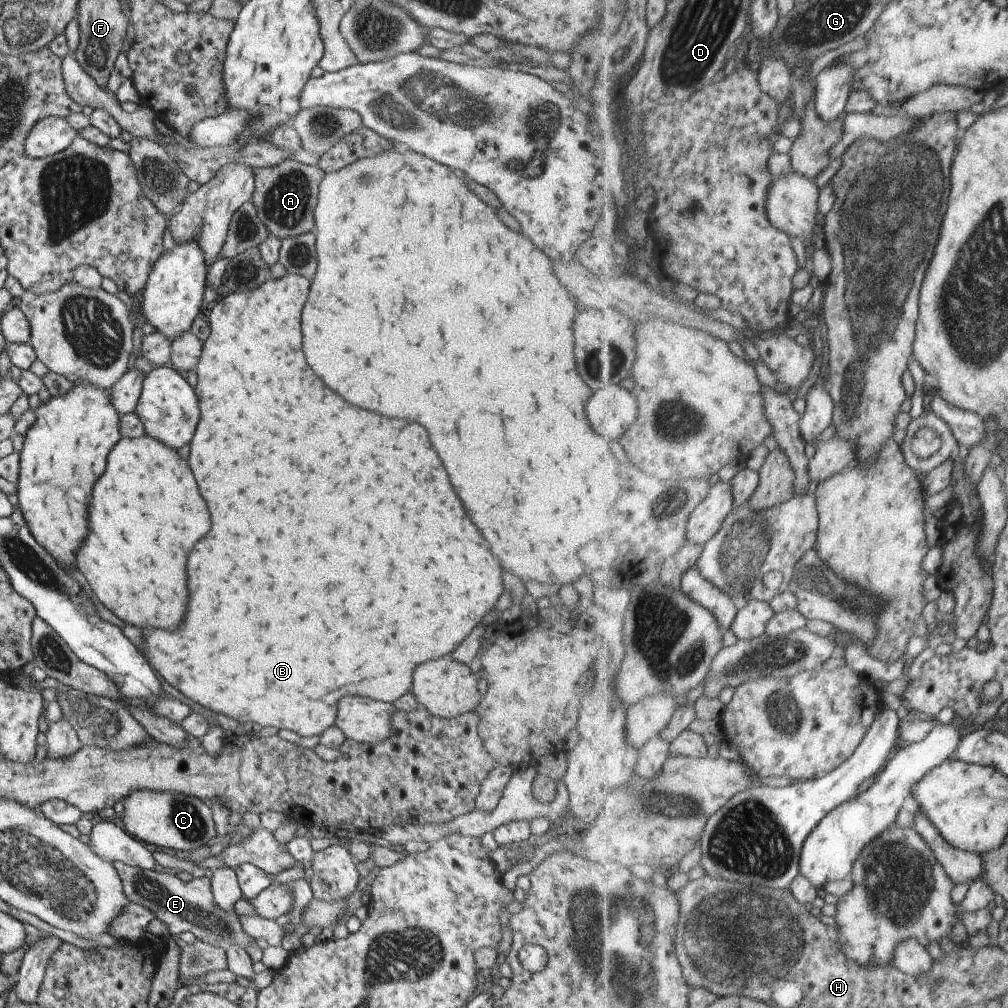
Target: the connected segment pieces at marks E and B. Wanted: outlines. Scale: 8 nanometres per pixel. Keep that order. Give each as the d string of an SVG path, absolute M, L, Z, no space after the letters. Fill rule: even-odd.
M113 862L113 868L120 878L122 891L128 902L135 902L152 912L153 918L165 924L172 938L180 932L189 931L196 939L224 949L229 945L246 949L248 945L253 944L261 950L269 946L266 940L249 936L242 929L244 921L239 920L237 915L227 914L216 905L211 894L210 879L207 877L193 877L184 882L171 873L157 873L153 869L143 870L122 862Z
M287 273L285 276L276 279L268 279L257 288L242 292L234 292L221 298L209 311L207 316L207 323L209 327L209 335L206 340L202 342L200 350L200 357L198 358L195 368L196 384L192 388L198 402L198 421L193 433L193 440L189 444L189 466L193 470L193 476L199 484L199 490L209 506L209 512L213 516L213 528L211 532L199 540L193 550L187 556L187 586L189 586L189 606L187 606L187 614L183 624L179 626L179 630L175 632L165 632L165 630L143 630L143 649L145 651L145 658L150 667L167 682L179 690L185 698L189 698L193 702L197 702L199 706L203 706L205 710L225 714L237 722L252 722L261 726L271 726L271 728L285 728L295 732L299 736L313 736L313 734L321 734L326 728L334 724L336 715L337 701L345 695L360 696L371 700L383 701L392 703L397 700L401 695L409 692L412 683L413 669L425 661L431 659L441 658L442 656L449 655L460 642L479 624L481 618L489 610L495 607L495 602L501 594L501 568L495 562L495 558L491 556L487 542L483 540L483 536L479 534L479 530L467 520L461 502L457 500L447 474L443 470L441 460L437 458L437 454L433 452L429 440L427 440L427 432L425 428L421 428L419 424L407 422L407 420L389 420L385 416L379 416L375 412L365 412L353 404L345 404L345 400L341 400L341 396L333 394L329 388L325 388L325 384L313 376L313 372L309 370L309 366L305 364L303 352L301 352L301 332L299 332L299 314L301 314L301 306L307 300L307 290L309 290L309 280L305 280L303 276L298 274Z

